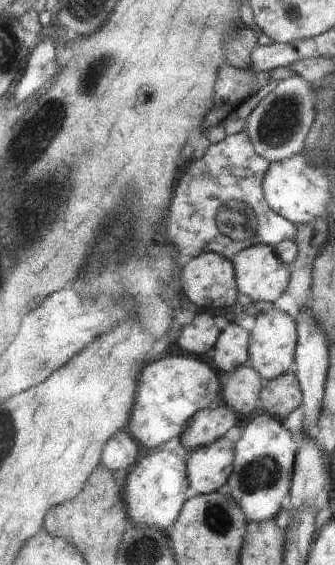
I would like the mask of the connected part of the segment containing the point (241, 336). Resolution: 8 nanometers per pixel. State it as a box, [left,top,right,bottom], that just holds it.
[215,324,251,373]

